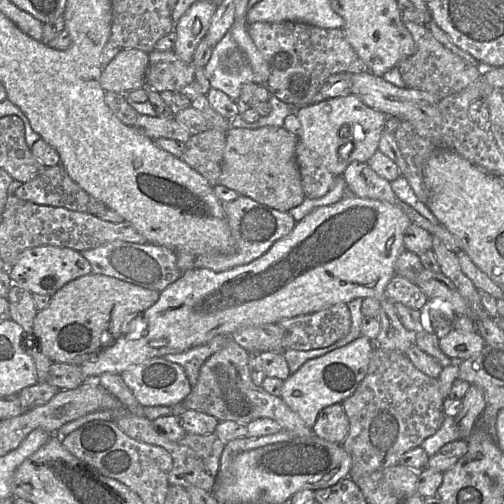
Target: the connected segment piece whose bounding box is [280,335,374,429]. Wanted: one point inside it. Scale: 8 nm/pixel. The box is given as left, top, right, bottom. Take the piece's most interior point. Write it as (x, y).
(329, 379)

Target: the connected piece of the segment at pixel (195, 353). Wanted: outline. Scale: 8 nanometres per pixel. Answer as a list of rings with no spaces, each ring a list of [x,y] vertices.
[[[217,335],[209,342],[190,348],[184,352],[167,354],[163,356],[166,360],[177,363],[185,369],[192,387],[198,381],[200,368],[203,363],[214,353],[218,352],[231,336]]]

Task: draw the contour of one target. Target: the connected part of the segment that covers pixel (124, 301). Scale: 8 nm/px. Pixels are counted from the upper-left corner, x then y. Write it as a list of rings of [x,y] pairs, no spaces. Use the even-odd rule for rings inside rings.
[[[87,274],[74,279],[54,295],[49,305],[37,311],[33,322],[33,333],[43,354],[52,362],[82,365],[96,356],[120,335],[131,330],[131,319],[157,302],[161,291],[143,288],[138,285],[102,274]]]

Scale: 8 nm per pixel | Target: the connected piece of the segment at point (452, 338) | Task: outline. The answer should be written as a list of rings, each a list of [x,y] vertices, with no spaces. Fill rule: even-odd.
[[[452,329],[439,339],[442,352],[453,361],[462,361],[478,354],[486,345],[483,337],[476,331],[462,332]]]

